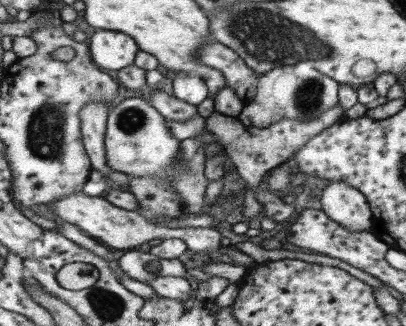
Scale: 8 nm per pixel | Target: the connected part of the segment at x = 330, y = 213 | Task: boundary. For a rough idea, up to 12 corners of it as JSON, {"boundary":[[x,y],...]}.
{"boundary":[[348,183],[326,185],[320,205],[349,231],[368,232],[365,197]]}

